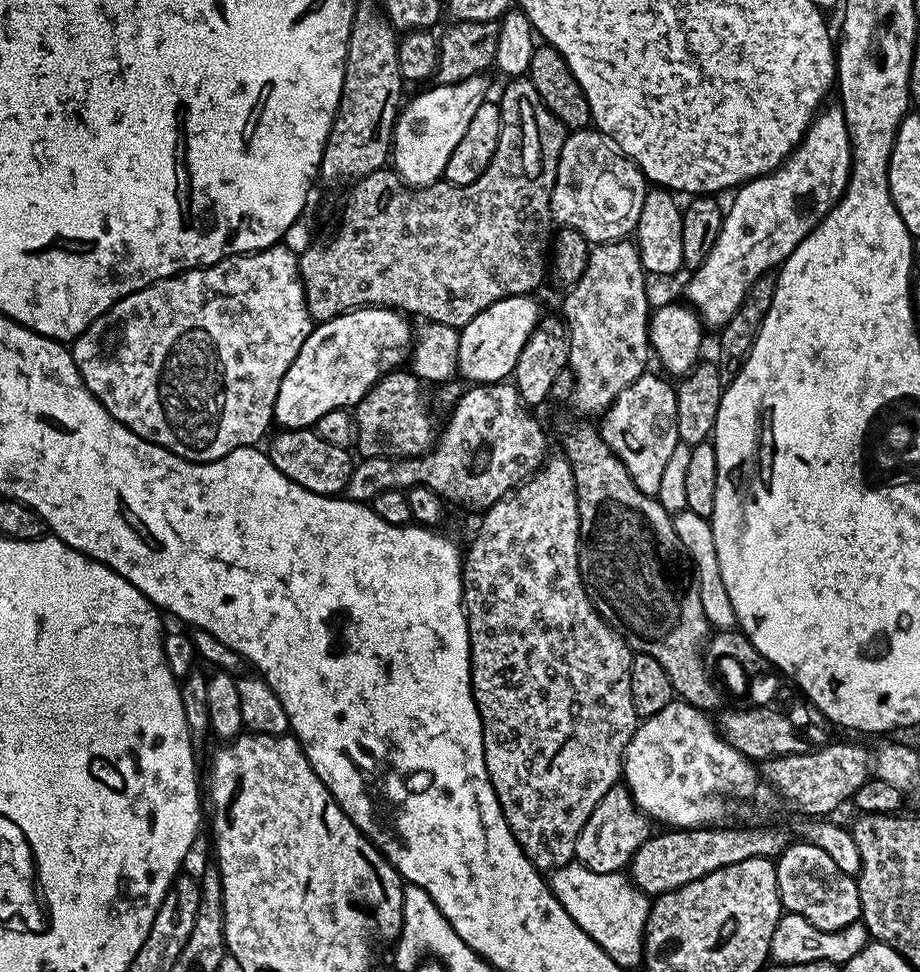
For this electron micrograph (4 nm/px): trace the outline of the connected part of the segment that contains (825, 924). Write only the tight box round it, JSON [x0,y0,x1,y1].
[776,841,861,934]

